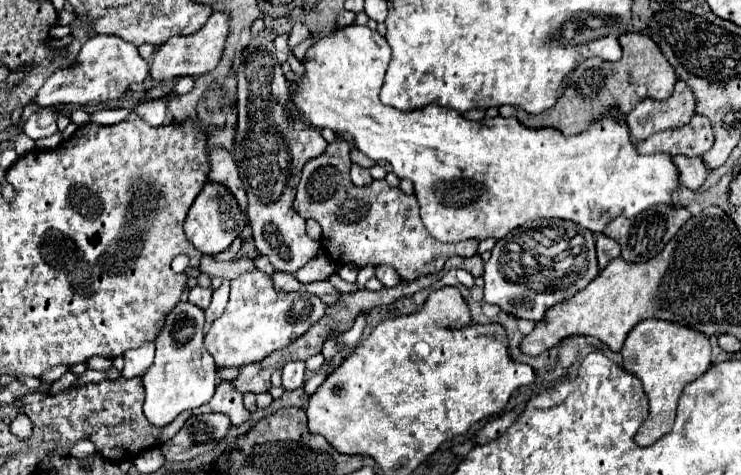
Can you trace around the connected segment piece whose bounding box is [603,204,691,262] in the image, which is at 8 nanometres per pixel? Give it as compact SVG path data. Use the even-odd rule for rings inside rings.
M659 204L659 206L653 206L653 208L645 210L645 212L641 212L639 216L635 216L635 220L631 220L631 218L611 220L605 226L603 234L613 238L621 246L621 258L625 262L647 262L665 248L665 244L677 234L677 230L689 218L691 218L691 214L689 214L687 208L671 208L671 206Z

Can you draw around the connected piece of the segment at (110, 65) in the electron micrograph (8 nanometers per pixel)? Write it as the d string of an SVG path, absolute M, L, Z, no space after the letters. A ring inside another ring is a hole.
M93 34L79 52L79 64L73 68L59 68L37 90L33 102L39 106L53 104L97 104L119 98L131 84L141 84L149 76L149 62L143 60L135 44L119 40L119 36Z

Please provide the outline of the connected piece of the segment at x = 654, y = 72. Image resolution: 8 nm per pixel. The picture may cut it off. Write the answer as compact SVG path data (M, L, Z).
M621 34L619 44L623 48L623 58L615 64L599 58L583 60L573 70L571 84L565 88L563 96L547 112L541 112L539 116L527 116L527 112L519 112L519 108L503 106L499 108L499 116L501 114L515 116L527 128L551 126L563 132L565 136L571 136L587 130L595 120L599 120L611 108L617 108L623 116L627 116L645 98L653 98L653 100L669 98L677 78L671 64L667 64L667 58L659 52L659 46L645 34Z

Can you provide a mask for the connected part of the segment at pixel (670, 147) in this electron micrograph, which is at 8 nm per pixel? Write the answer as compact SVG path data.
M695 114L683 128L671 128L649 136L637 144L639 154L665 152L669 156L703 156L713 146L713 128L707 116Z

